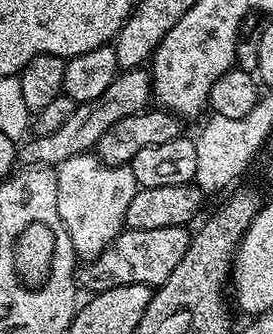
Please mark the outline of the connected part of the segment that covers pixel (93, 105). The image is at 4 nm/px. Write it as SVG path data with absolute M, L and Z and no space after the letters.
M120 70L112 84L105 89L105 93L101 93L99 97L91 101L78 104L73 109L73 117L69 117L69 121L65 121L65 125L61 125L61 129L56 129L48 135L35 135L28 138L18 148L18 162L23 165L38 165L57 169L65 161L69 161L69 157L88 154L95 148L97 141L101 141L102 134L108 129L113 129L113 125L117 125L117 121L121 121L123 117L129 117L138 111L148 110L152 99L150 70Z

